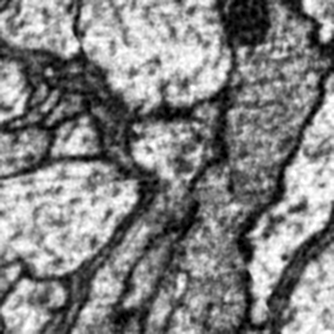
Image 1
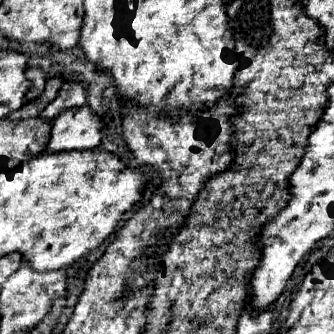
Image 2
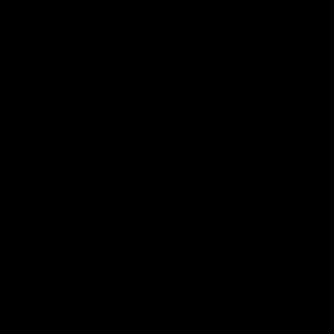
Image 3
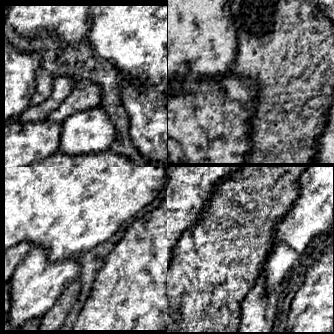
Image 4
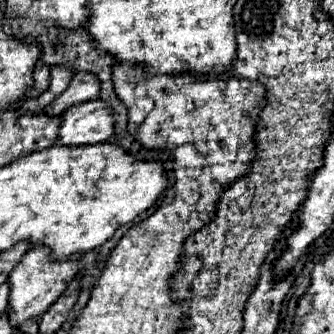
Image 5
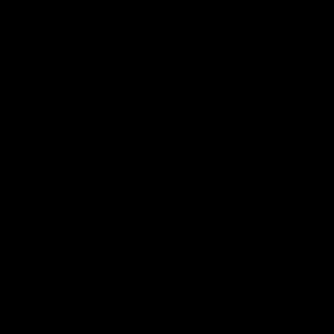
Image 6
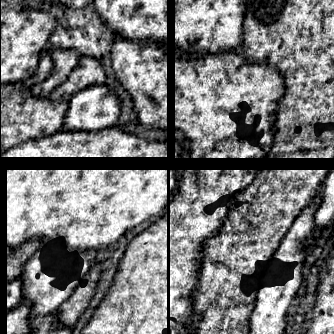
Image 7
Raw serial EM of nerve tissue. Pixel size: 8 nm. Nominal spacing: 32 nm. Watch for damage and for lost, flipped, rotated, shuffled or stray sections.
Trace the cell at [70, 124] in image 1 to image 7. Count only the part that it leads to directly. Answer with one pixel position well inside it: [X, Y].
[99, 108]

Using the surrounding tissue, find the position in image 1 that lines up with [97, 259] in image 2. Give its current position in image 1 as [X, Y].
[101, 265]

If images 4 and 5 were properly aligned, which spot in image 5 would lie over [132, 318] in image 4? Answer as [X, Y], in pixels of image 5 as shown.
[127, 322]

